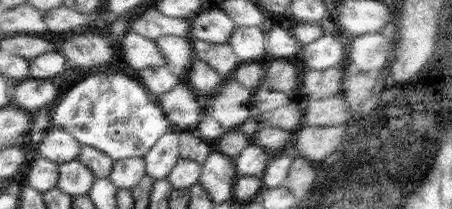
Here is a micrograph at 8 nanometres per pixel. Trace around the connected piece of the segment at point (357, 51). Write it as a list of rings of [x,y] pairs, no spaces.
[[[368,33],[352,39],[346,47],[346,57],[350,57],[350,63],[354,63],[360,71],[374,71],[382,69],[388,59],[392,59],[393,48],[393,41],[388,41],[384,35]]]

